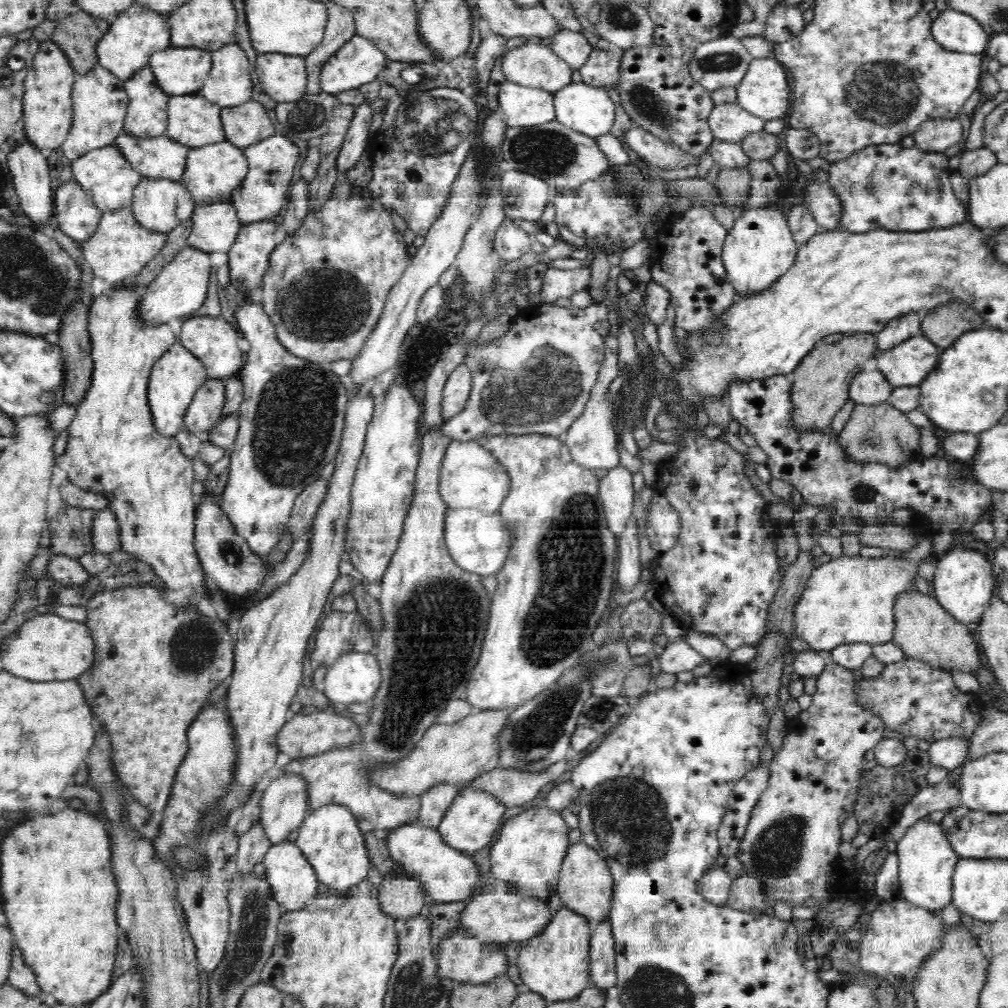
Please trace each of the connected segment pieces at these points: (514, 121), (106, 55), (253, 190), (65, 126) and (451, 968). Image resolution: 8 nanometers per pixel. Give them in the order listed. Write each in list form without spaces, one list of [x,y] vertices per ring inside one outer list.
[[[506,80],[497,99],[510,127],[544,125],[555,119],[553,94],[546,90]]]
[[[136,2],[117,15],[116,20],[111,23],[106,34],[98,42],[97,63],[122,79],[122,82],[126,82],[140,68],[149,66],[148,60],[152,54],[171,47],[170,39],[171,30],[166,14],[160,14]]]
[[[276,132],[252,146],[247,146],[243,153],[248,165],[246,178],[238,188],[232,190],[228,198],[242,224],[270,220],[287,204],[294,168],[300,160],[300,149],[288,137]]]
[[[52,38],[40,43],[40,50],[35,54],[25,78],[25,95],[23,97],[23,117],[25,138],[32,146],[45,152],[61,148],[73,122],[73,102],[71,99],[72,90],[77,74],[69,63],[69,58],[64,50],[53,41]]]
[[[458,930],[450,933],[441,940],[435,957],[437,958],[437,974],[441,978],[450,978],[460,983],[482,985],[506,973],[506,956],[502,950],[496,948],[492,941],[482,942],[481,939],[466,932]]]

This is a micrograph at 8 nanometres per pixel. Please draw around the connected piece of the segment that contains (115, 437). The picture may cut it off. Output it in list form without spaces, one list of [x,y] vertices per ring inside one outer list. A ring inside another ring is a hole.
[[[116,286],[94,298],[89,314],[89,335],[94,372],[90,388],[80,402],[74,421],[68,428],[67,444],[60,455],[58,466],[68,474],[69,481],[88,492],[104,495],[108,499],[107,508],[115,515],[119,524],[119,550],[150,567],[152,573],[161,580],[161,585],[170,592],[192,586],[193,595],[186,606],[198,610],[198,602],[208,597],[209,579],[203,572],[195,549],[196,507],[192,484],[194,472],[188,458],[180,452],[174,436],[166,438],[158,432],[154,417],[150,412],[147,388],[149,376],[155,363],[176,342],[176,336],[167,324],[144,326],[139,319],[141,289]]]

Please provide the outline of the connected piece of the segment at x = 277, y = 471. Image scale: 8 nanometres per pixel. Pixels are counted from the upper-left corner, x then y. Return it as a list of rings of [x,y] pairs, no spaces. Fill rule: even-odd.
[[[246,301],[242,306],[237,306],[235,310],[235,318],[240,327],[240,333],[246,340],[248,340],[251,348],[247,355],[248,361],[238,372],[238,376],[244,385],[243,400],[238,412],[238,415],[240,415],[240,429],[238,430],[236,442],[234,442],[235,449],[233,453],[230,454],[229,479],[225,489],[220,495],[219,501],[222,512],[226,514],[228,519],[230,519],[238,536],[241,536],[245,540],[254,554],[266,557],[267,554],[270,554],[273,547],[280,542],[280,539],[284,535],[283,530],[286,528],[286,524],[289,521],[297,496],[302,490],[304,490],[304,488],[306,488],[306,486],[310,486],[314,480],[317,480],[320,477],[322,470],[324,470],[332,460],[335,460],[345,428],[345,412],[348,404],[347,390],[345,390],[344,385],[340,382],[339,377],[331,372],[328,363],[312,364],[311,362],[306,362],[306,360],[296,357],[294,354],[288,352],[288,350],[280,344],[273,323],[263,310],[263,305],[260,301]]]

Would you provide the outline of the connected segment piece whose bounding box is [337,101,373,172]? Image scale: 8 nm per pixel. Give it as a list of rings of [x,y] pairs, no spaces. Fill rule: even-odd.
[[[366,101],[355,106],[354,118],[348,129],[344,144],[338,153],[337,172],[348,172],[360,160],[360,156],[362,156],[372,135],[372,132],[370,132],[372,118],[372,106],[368,105]]]

